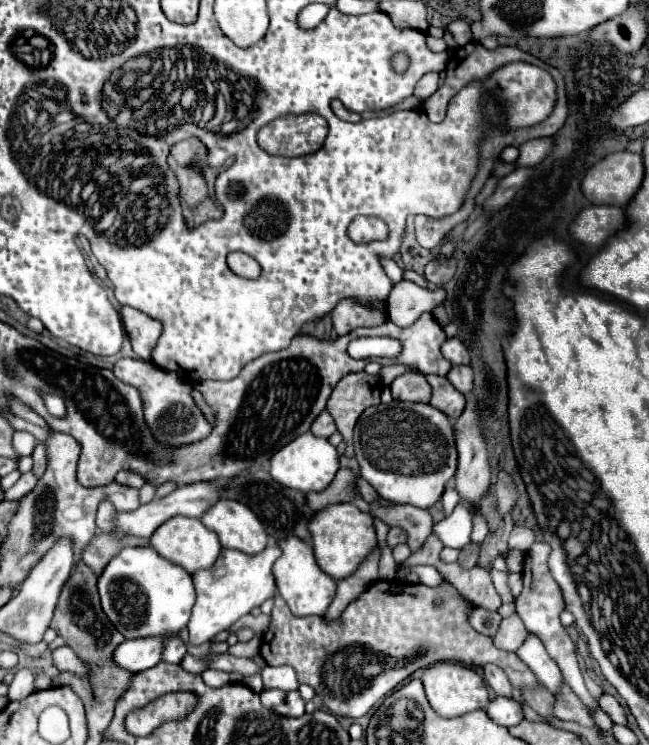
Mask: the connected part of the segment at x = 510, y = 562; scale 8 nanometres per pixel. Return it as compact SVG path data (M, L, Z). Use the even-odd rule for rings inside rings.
M508 549L508 555L506 555L506 565L508 565L508 571L516 571L516 573L520 573L522 559L524 559L524 553L522 553L522 551Z

